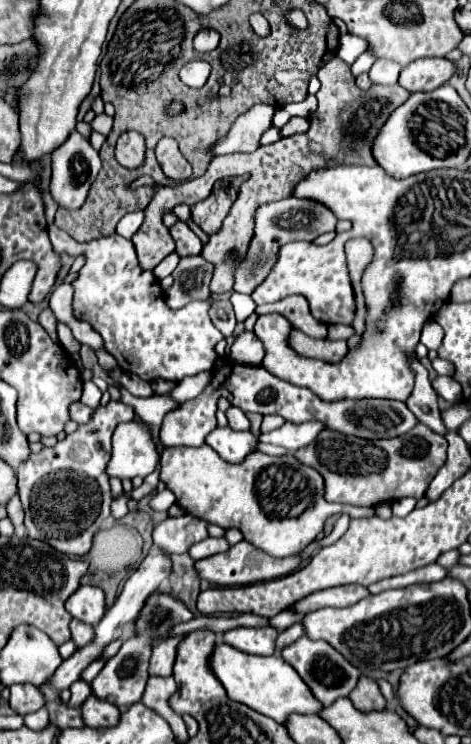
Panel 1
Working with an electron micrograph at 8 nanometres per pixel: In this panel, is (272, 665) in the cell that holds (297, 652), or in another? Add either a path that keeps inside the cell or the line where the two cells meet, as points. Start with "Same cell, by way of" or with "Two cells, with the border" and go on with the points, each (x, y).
Two cells, with the border (280, 653), (283, 660), (295, 668), (297, 674), (301, 676), (303, 682), (311, 690), (311, 694), (324, 706)

